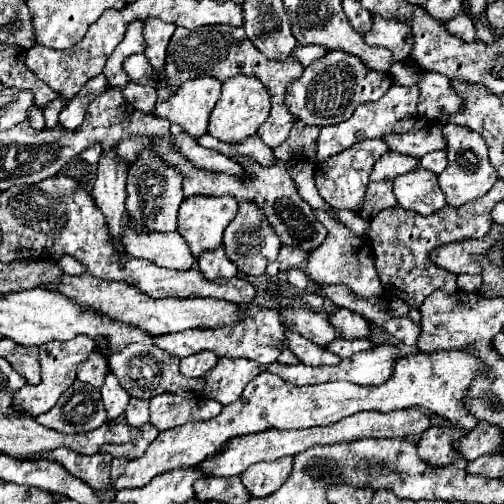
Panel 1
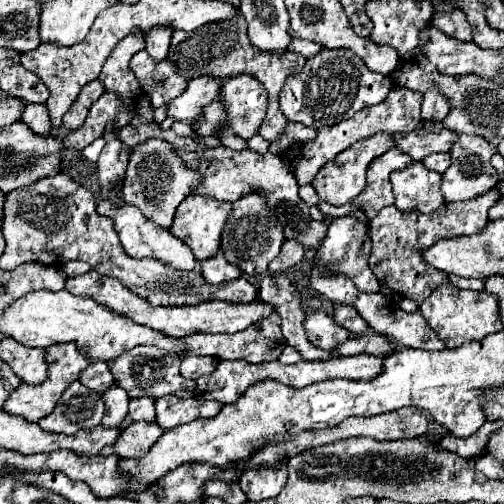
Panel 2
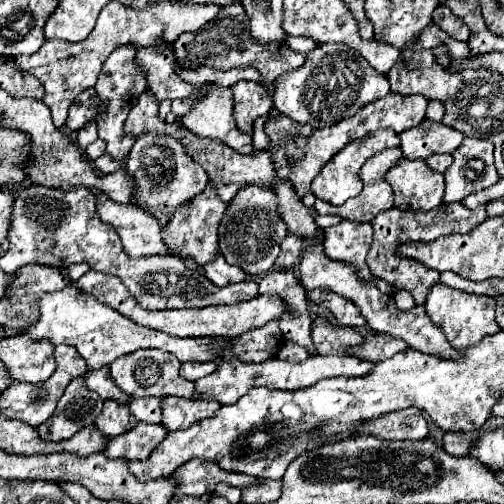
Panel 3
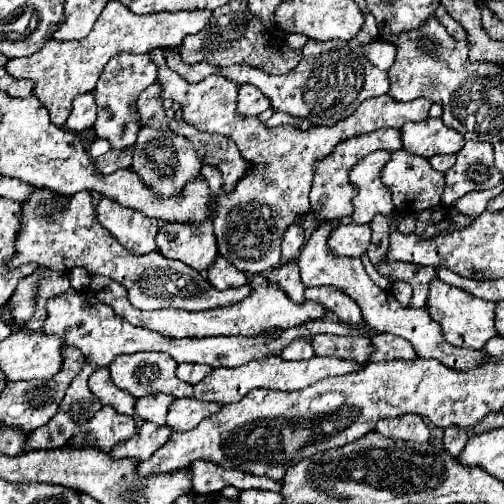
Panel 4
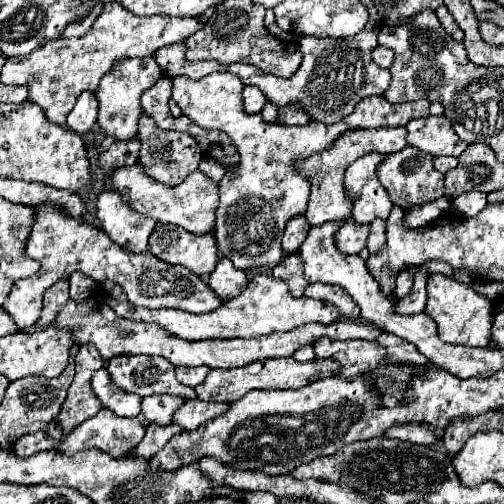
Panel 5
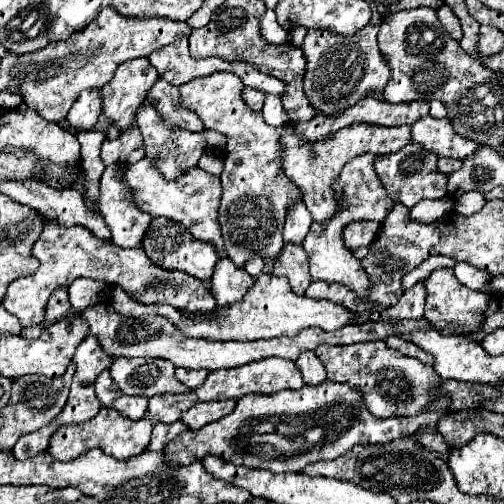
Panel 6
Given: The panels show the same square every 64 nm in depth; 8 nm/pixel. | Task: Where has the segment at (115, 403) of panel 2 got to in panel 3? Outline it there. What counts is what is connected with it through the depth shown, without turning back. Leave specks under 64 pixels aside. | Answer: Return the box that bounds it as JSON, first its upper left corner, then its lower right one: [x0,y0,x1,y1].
[94,400,132,438]

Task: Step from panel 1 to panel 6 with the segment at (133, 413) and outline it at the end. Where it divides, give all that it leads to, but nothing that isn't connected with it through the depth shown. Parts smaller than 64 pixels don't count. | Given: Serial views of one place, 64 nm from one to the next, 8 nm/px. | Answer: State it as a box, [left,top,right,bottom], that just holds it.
[148,392,198,424]

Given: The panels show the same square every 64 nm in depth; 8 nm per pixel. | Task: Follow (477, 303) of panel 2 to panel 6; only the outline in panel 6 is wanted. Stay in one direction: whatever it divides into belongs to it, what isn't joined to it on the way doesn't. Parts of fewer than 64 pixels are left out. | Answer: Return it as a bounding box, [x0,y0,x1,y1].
[424,268,490,332]

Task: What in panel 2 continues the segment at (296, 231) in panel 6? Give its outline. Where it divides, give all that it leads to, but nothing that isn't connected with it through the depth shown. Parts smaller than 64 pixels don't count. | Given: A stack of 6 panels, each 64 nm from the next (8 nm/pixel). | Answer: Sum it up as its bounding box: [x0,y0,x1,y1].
[268,240,304,272]

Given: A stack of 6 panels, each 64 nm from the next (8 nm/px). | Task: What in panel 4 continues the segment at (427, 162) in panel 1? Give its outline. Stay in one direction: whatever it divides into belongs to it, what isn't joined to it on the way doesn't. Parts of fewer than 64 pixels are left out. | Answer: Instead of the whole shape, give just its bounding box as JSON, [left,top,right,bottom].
[430,156,456,172]

